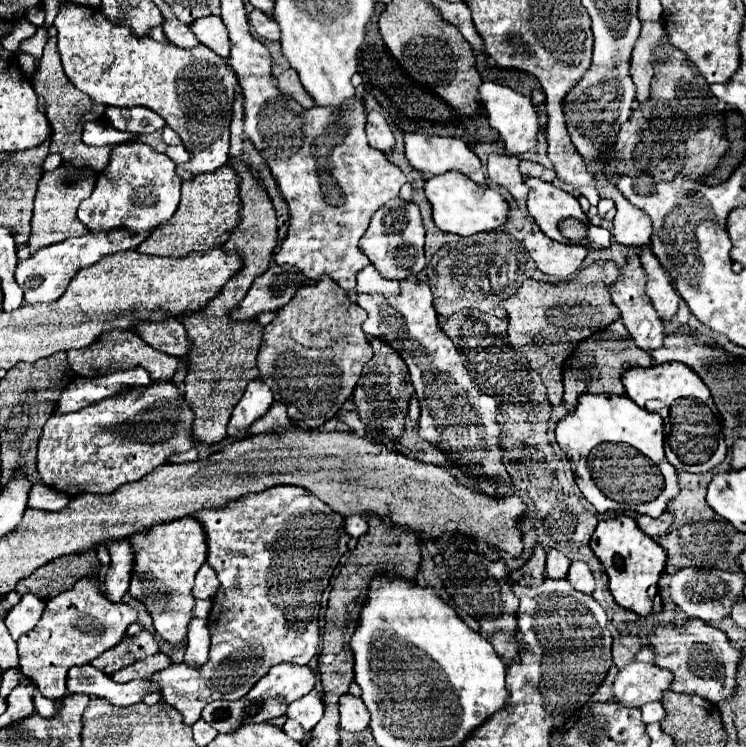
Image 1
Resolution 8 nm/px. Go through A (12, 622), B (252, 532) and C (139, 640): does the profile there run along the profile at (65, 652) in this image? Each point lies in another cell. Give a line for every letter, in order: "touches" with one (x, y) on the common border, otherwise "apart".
A: touches (35, 623)
B: touches (67, 673)
C: touches (107, 650)

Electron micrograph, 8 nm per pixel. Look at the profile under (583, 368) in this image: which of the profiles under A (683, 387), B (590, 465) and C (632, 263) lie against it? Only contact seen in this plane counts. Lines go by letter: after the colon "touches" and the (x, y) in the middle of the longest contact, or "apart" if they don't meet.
A: touches (630, 368)
B: touches (591, 393)
C: touches (631, 336)

